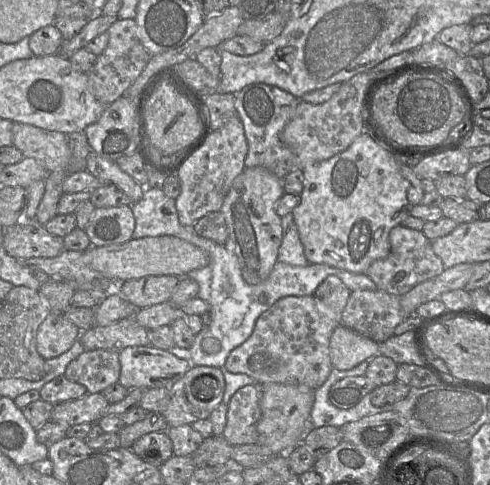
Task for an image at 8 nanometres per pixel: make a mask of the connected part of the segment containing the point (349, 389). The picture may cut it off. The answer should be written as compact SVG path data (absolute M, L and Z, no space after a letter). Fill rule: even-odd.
M365 376L345 377L332 385L329 400L337 408L349 409L375 387Z

